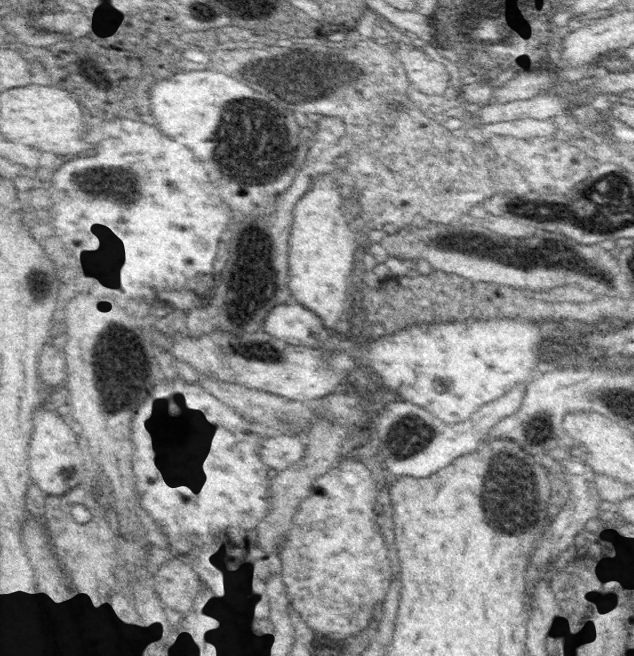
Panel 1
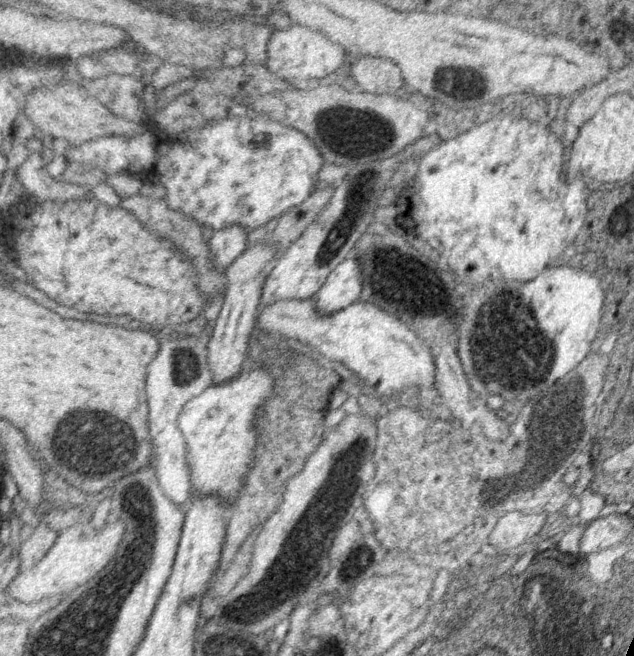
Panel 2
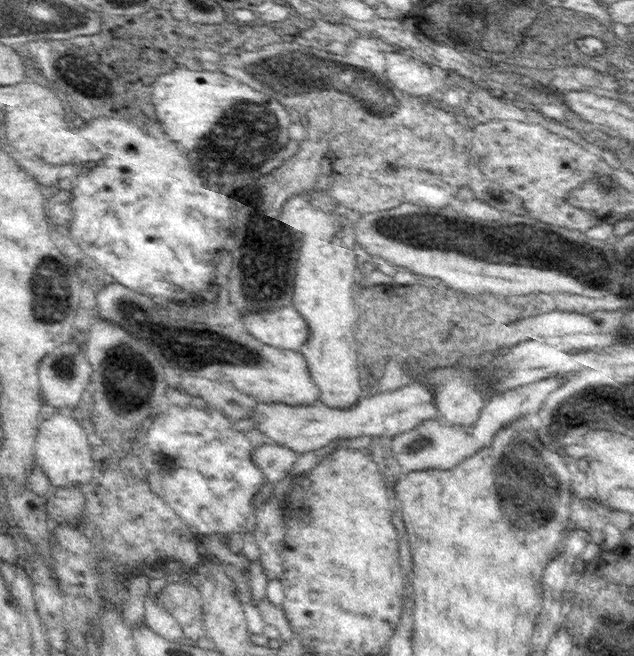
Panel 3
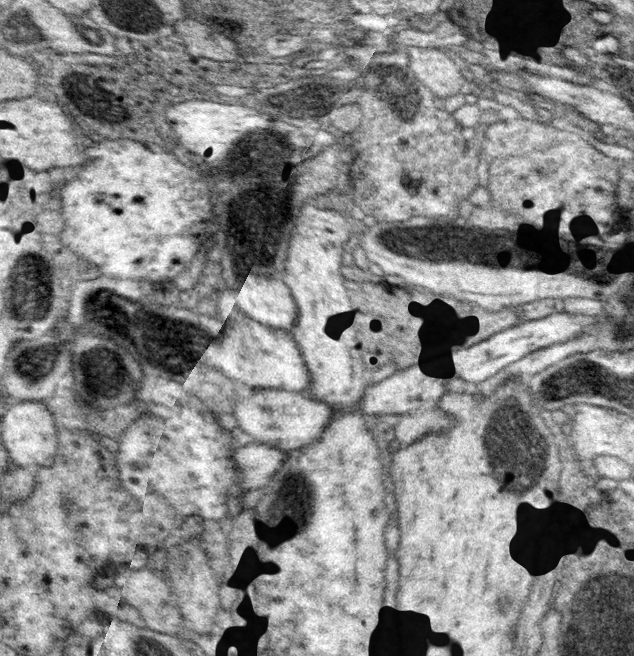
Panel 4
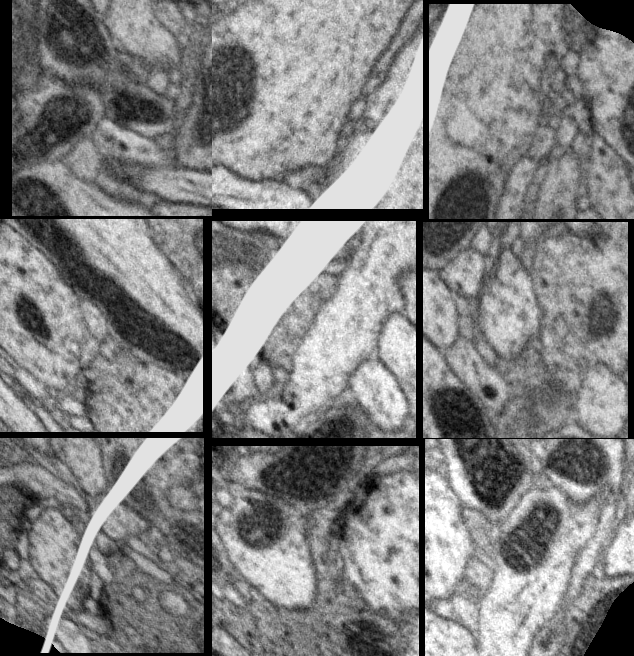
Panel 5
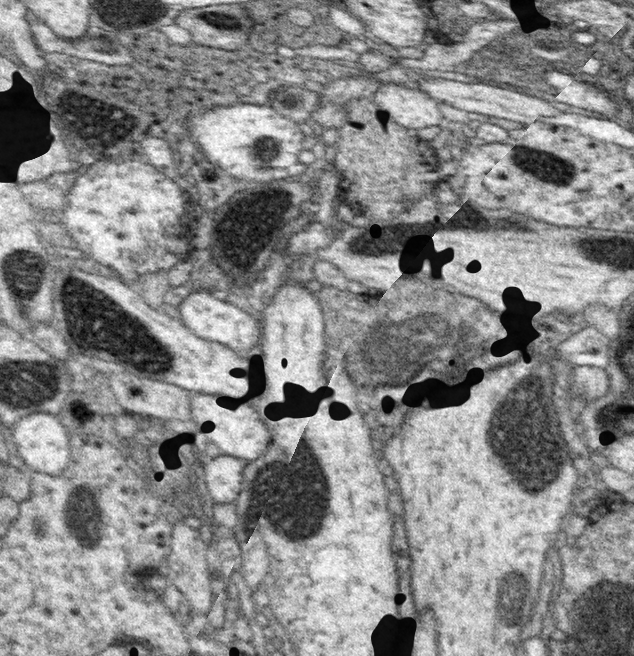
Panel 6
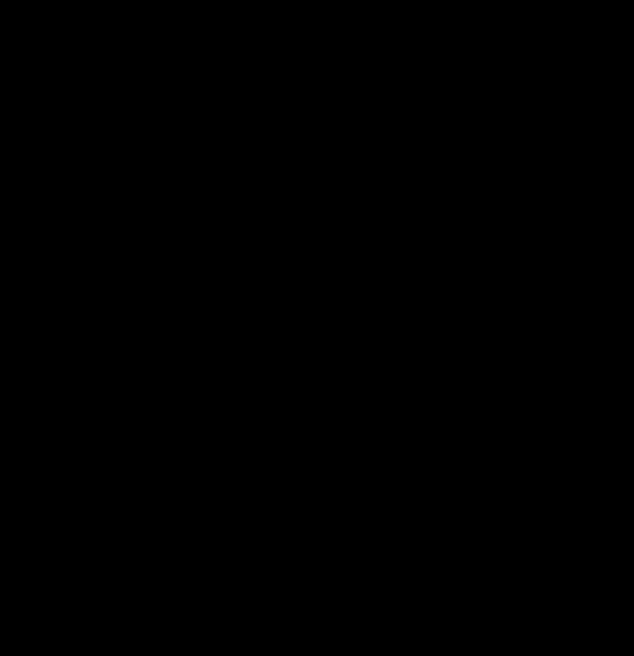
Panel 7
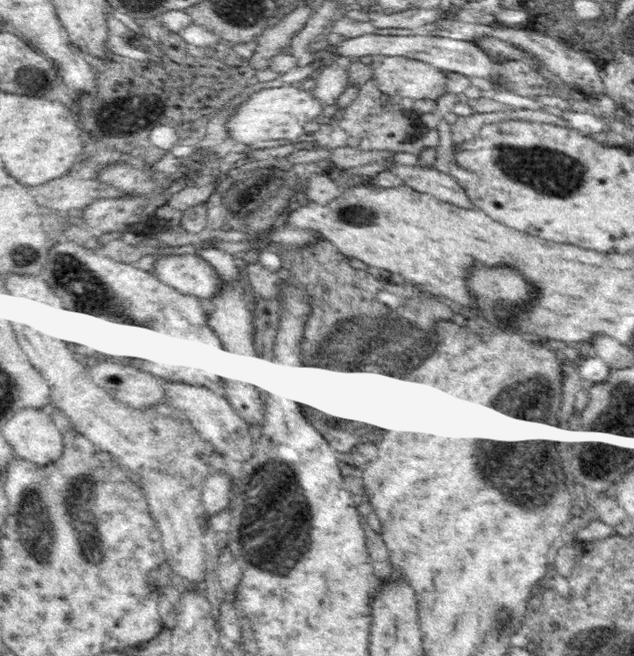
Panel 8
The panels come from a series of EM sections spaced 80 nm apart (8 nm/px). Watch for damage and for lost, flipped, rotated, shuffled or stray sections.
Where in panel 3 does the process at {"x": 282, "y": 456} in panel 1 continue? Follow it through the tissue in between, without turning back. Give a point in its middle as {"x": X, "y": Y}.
{"x": 276, "y": 462}

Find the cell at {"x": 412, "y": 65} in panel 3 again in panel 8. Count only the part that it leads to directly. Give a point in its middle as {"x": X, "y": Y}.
{"x": 402, "y": 77}

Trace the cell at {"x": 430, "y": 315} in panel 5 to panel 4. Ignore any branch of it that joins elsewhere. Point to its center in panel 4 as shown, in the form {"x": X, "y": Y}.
{"x": 279, "y": 418}

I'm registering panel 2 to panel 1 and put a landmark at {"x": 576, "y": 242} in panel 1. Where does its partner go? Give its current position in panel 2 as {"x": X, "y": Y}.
{"x": 295, "y": 599}

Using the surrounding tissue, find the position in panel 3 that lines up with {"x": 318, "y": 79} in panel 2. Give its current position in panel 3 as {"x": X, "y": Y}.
{"x": 84, "y": 432}

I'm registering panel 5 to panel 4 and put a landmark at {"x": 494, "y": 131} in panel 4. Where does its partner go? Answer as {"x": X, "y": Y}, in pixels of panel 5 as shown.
{"x": 52, "y": 378}

